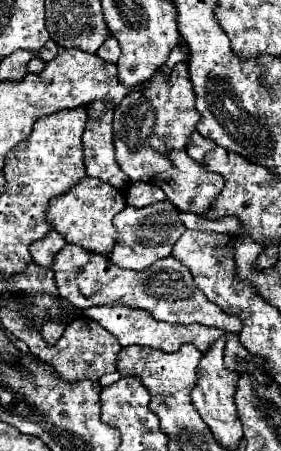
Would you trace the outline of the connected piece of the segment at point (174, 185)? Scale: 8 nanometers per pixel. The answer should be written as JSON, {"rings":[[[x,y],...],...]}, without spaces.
{"rings":[[[171,152],[169,160],[173,160],[173,168],[169,168],[169,172],[157,174],[151,184],[159,186],[167,194],[167,200],[173,206],[177,206],[179,212],[193,212],[193,214],[201,216],[213,204],[217,194],[223,190],[225,180],[219,174],[207,172],[201,164],[191,160],[187,152]]]}

